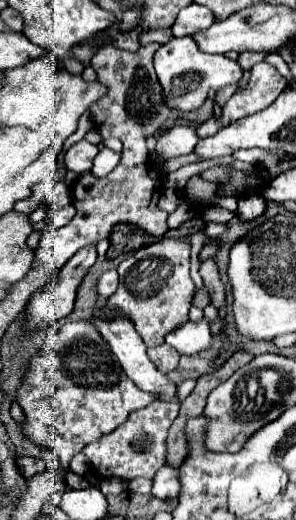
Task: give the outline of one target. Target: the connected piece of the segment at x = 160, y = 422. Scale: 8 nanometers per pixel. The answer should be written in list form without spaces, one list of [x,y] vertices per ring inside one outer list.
[[[153,402],[151,406],[137,410],[121,424],[113,434],[99,438],[97,442],[85,446],[85,456],[89,458],[95,474],[99,478],[123,478],[133,480],[137,476],[153,478],[157,470],[165,464],[165,438],[171,422],[177,418],[179,402]]]

